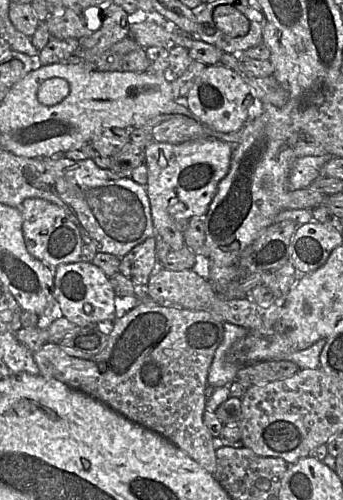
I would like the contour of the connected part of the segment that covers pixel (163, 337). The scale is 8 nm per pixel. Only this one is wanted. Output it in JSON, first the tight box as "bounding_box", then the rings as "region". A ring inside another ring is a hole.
{"bounding_box":[33,299,223,474],"region":[[[151,299],[144,302],[139,302],[136,306],[129,309],[124,315],[113,323],[112,329],[108,335],[106,347],[98,354],[82,359],[69,355],[59,344],[47,342],[38,351],[33,352],[33,358],[39,368],[40,374],[45,377],[50,377],[58,380],[69,387],[79,390],[87,395],[90,395],[97,400],[108,405],[113,410],[117,411],[127,419],[135,422],[149,430],[160,434],[179,449],[187,453],[195,460],[203,469],[213,474],[216,470],[216,449],[213,446],[213,436],[204,423],[204,412],[206,406],[205,389],[208,385],[207,377],[216,349],[223,340],[223,323],[214,319],[208,312],[194,311],[177,306],[162,306],[153,302]]]}

